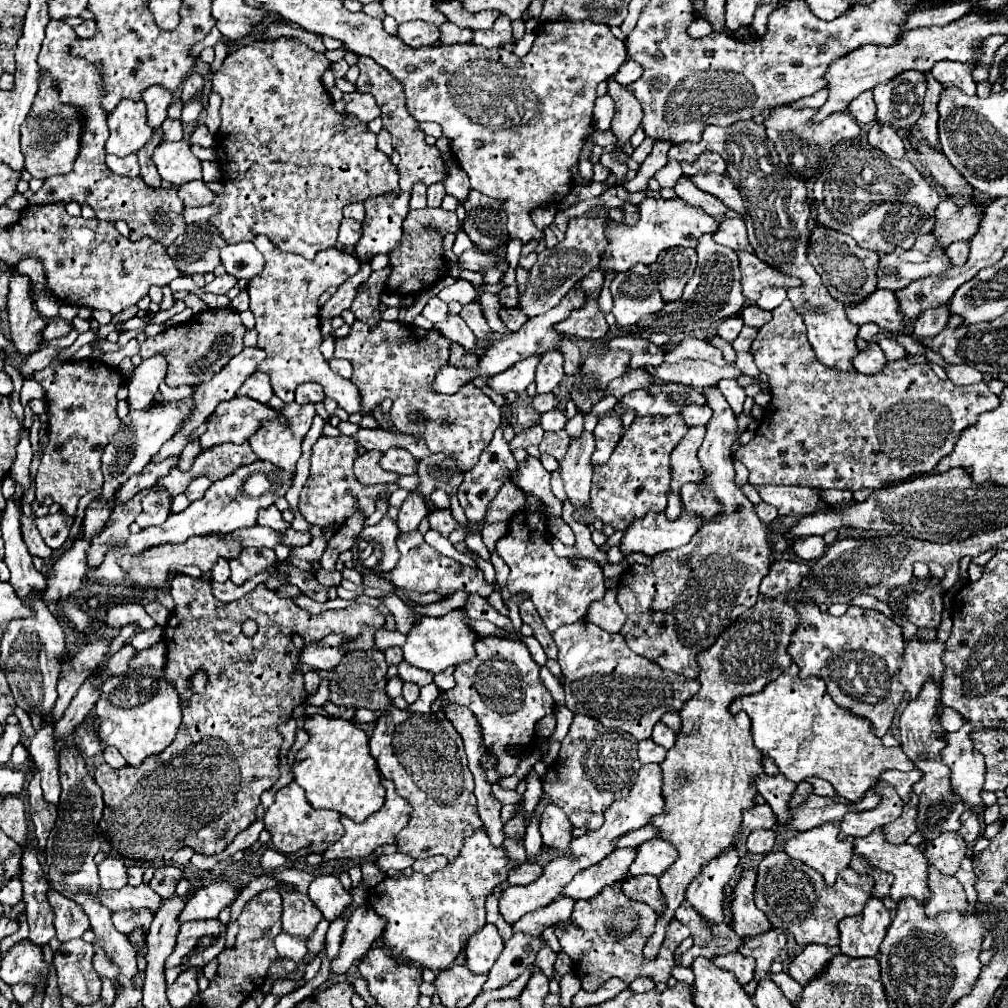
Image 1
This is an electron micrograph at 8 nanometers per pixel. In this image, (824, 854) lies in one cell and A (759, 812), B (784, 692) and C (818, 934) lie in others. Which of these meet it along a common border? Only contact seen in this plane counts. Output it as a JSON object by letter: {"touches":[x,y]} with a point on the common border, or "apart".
{"A":"apart","B":{"touches":[818,826]},"C":{"touches":[815,868]}}

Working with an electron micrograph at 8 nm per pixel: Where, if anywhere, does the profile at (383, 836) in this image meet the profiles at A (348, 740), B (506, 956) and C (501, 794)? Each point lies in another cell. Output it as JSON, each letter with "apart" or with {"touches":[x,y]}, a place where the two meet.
{"A":{"touches":[374,812]},"B":"apart","C":"apart"}

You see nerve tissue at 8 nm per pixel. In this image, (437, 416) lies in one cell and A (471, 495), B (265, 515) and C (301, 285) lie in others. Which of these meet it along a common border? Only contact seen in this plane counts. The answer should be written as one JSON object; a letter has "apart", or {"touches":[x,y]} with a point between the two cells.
{"A":{"touches":[482,450]},"B":"apart","C":{"touches":[360,395]}}

